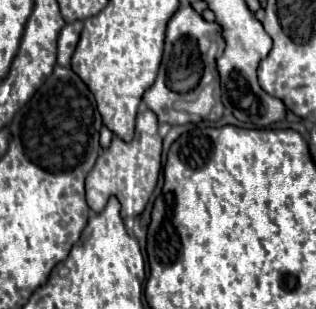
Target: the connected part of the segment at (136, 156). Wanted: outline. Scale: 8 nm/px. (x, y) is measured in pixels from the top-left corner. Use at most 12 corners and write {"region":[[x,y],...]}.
{"region":[[150,109],[132,141],[114,135],[86,177],[100,213],[110,195],[122,217],[144,211],[160,175],[162,139]]}

